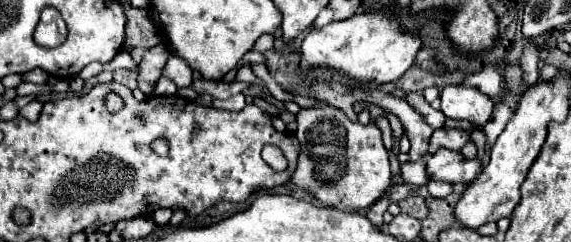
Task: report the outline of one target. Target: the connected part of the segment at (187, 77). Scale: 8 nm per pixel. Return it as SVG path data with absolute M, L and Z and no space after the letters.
M169 56L169 62L163 70L163 76L173 80L177 84L178 88L189 87L193 82L193 72L189 68L188 64L185 64L185 60L177 58L177 56Z

